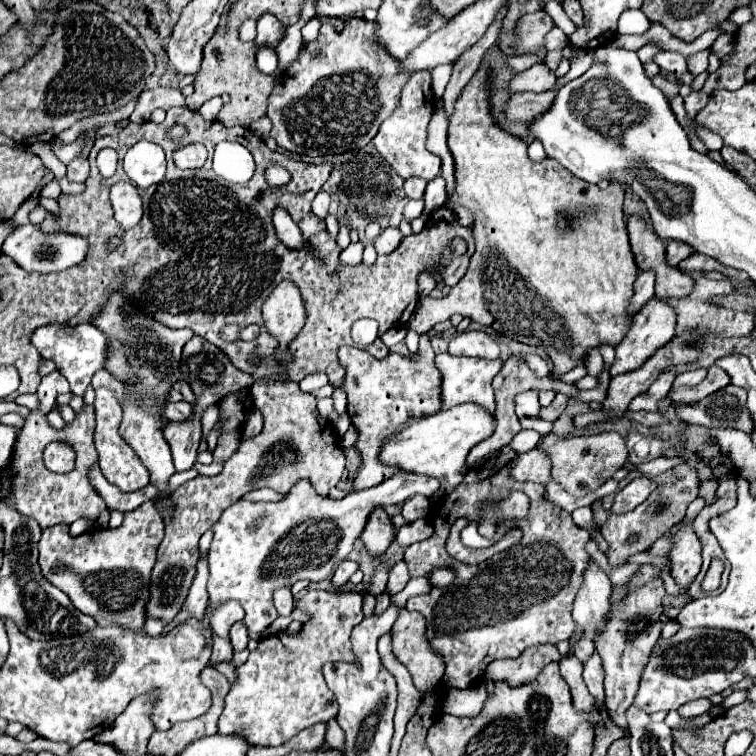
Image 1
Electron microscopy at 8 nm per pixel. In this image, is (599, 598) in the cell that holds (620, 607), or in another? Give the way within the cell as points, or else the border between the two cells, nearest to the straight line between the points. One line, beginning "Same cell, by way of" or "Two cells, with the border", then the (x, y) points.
Two cells, with the border (593, 638), (601, 632), (603, 626), (606, 626), (607, 614), (610, 613), (612, 584), (609, 575), (603, 570)

